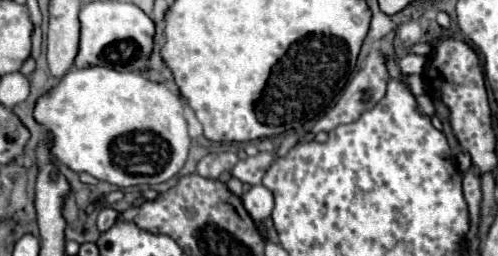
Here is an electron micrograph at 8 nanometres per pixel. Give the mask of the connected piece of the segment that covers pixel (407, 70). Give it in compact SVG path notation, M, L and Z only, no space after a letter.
M405 54L403 58L399 58L397 66L399 66L399 70L403 74L423 74L425 58L423 56L417 56L417 54Z

